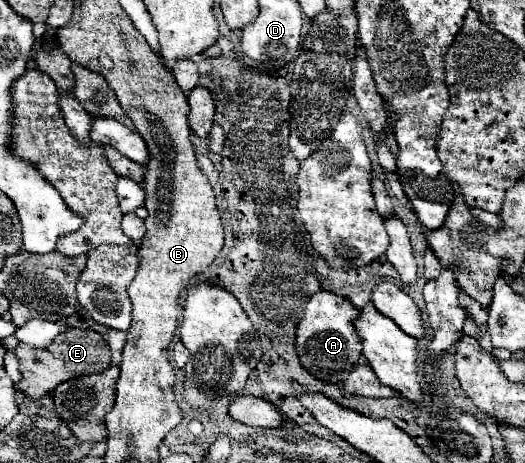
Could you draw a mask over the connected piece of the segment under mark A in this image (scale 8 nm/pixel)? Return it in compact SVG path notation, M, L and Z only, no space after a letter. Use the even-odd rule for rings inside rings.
M322 290L308 300L304 316L298 320L296 326L296 354L308 374L316 376L318 380L334 382L334 384L346 380L346 376L358 364L362 352L362 344L358 342L352 324L352 320L358 314L360 310L352 306L350 300L328 290Z

